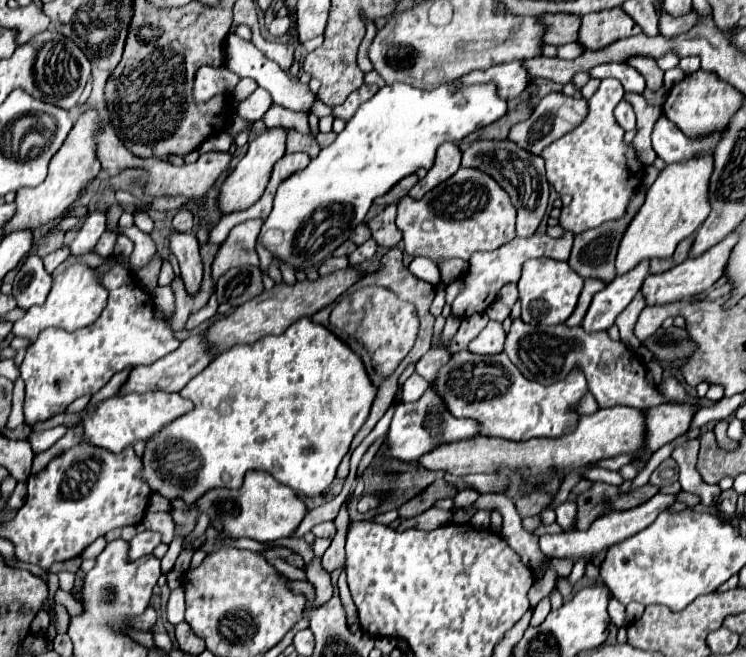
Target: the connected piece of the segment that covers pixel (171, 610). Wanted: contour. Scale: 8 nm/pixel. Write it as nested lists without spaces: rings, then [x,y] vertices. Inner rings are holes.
[[[181,587],[173,589],[169,595],[169,603],[167,603],[167,621],[171,625],[177,625],[183,621],[185,615],[185,595],[181,593]]]

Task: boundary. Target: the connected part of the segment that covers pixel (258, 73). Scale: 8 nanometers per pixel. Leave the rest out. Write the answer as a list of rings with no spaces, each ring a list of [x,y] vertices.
[[[229,35],[227,37],[225,67],[231,69],[233,73],[237,73],[239,77],[251,77],[251,79],[255,79],[259,87],[263,87],[263,89],[269,91],[269,95],[273,97],[273,103],[275,105],[281,105],[281,107],[291,109],[291,111],[301,111],[301,113],[307,113],[307,115],[313,111],[315,95],[311,93],[309,85],[303,85],[299,81],[293,81],[275,61],[269,61],[265,55],[259,53],[259,49],[253,43],[243,41],[237,35]]]

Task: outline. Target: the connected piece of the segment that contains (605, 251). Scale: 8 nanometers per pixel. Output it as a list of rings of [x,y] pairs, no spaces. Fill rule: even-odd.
[[[639,185],[637,191],[633,193],[631,201],[629,201],[629,209],[627,213],[617,219],[617,221],[609,221],[605,225],[599,225],[597,229],[591,229],[591,231],[585,231],[581,235],[575,237],[575,243],[573,243],[573,251],[571,251],[571,259],[569,259],[569,267],[581,275],[583,279],[599,279],[599,281],[605,281],[605,283],[611,283],[615,279],[615,255],[617,255],[617,247],[619,247],[619,239],[623,237],[627,225],[631,223],[631,219],[635,217],[635,213],[641,209],[645,201],[645,191],[643,187]]]

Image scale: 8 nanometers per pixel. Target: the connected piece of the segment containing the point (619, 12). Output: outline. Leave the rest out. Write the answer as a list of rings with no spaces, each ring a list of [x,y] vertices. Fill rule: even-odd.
[[[613,7],[613,9],[603,9],[597,13],[583,15],[579,43],[585,49],[597,51],[611,45],[613,41],[633,37],[639,33],[641,27],[621,7]]]

